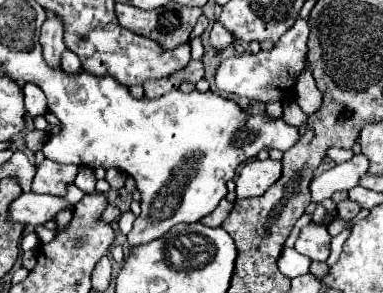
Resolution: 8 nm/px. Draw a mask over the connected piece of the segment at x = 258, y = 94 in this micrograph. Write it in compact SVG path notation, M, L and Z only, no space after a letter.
M298 19L274 45L272 51L258 51L258 53L244 53L238 57L230 57L220 63L216 71L216 87L226 93L234 93L258 103L274 103L274 101L292 101L294 87L298 83L298 75L308 69L306 61L306 39L308 39L308 21Z

